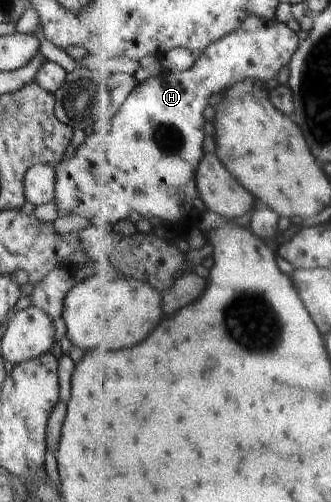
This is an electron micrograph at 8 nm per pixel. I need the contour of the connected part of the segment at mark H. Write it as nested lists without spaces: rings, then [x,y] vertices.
[[[251,16],[241,26],[241,29],[234,31],[227,37],[223,37],[223,39],[220,39],[217,43],[212,43],[205,50],[205,53],[198,54],[196,64],[190,70],[182,72],[169,72],[163,70],[158,76],[149,78],[149,81],[145,80],[144,82],[140,82],[139,87],[135,89],[133,95],[129,97],[119,113],[113,118],[112,124],[107,127],[99,127],[97,130],[90,131],[87,134],[85,141],[83,141],[75,151],[71,151],[65,159],[54,165],[55,183],[52,202],[55,204],[55,209],[59,215],[57,223],[75,223],[77,226],[80,226],[96,222],[101,225],[107,225],[109,224],[109,221],[115,223],[115,219],[117,219],[117,223],[112,226],[125,228],[133,218],[143,213],[143,215],[149,217],[149,220],[151,220],[151,217],[157,217],[157,222],[154,222],[157,227],[160,226],[159,223],[161,221],[177,221],[177,219],[189,215],[189,213],[201,203],[199,199],[203,199],[203,196],[199,193],[198,171],[203,158],[207,157],[207,154],[205,153],[205,139],[207,139],[207,115],[205,115],[205,111],[207,111],[207,107],[209,107],[209,103],[211,103],[211,97],[222,91],[227,92],[235,85],[235,83],[243,84],[246,80],[254,81],[257,79],[262,83],[266,83],[269,79],[277,77],[277,75],[281,73],[282,66],[290,67],[291,60],[297,53],[300,42],[299,35],[297,35],[297,33],[286,23],[280,22],[278,19],[271,21],[265,18]]]

